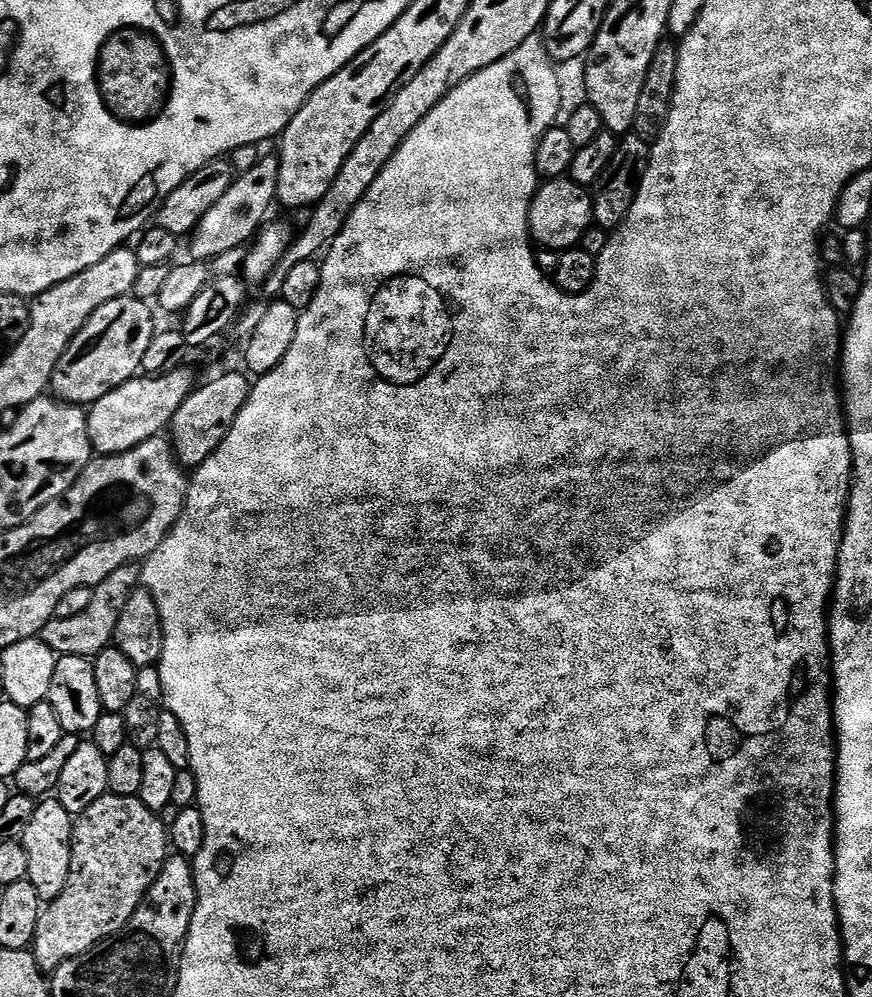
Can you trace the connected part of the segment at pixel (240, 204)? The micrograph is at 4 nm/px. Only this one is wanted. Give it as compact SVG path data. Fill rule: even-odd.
M264 154L261 155L258 166L254 166L254 170L241 172L233 179L230 190L226 190L226 194L222 194L222 198L218 198L218 202L210 206L206 218L202 218L195 232L191 233L192 252L197 256L197 261L211 262L218 254L241 248L255 237L269 219L268 211L271 210L272 204L274 208L277 203L279 169L279 159L275 155Z

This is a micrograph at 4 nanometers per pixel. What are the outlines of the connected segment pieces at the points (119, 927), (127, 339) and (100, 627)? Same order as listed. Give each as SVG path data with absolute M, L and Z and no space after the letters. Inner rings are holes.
M105 794L94 802L75 821L72 830L72 857L70 858L70 878L66 890L58 898L47 901L38 918L38 930L30 945L30 951L40 963L45 974L55 972L62 962L78 954L86 954L95 944L106 938L117 936L130 922L130 918L144 901L150 886L158 878L162 866L170 855L170 832L164 828L157 813L150 811L139 796L113 796Z
M131 294L114 298L106 302L106 306L98 306L98 310L94 310L94 314L86 322L86 326L82 326L82 330L78 330L70 346L66 346L54 370L50 388L55 399L63 400L66 404L91 406L97 404L102 398L106 398L110 390L118 390L118 386L133 379L141 371L142 358L146 355L146 350L158 331L156 320L152 317L152 308L153 305L149 301L139 300L137 296Z
M139 563L127 564L114 574L110 574L103 582L92 589L90 606L82 610L82 614L74 614L74 618L58 620L53 618L43 630L39 639L45 640L56 652L57 657L86 656L94 657L102 649L109 647L114 641L114 626L118 626L118 618L122 614L130 594L142 584L142 568Z

